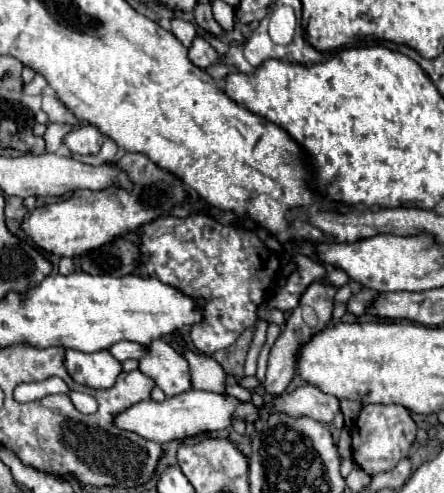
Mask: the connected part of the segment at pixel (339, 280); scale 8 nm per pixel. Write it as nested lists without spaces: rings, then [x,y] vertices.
[[[336,268],[336,270],[328,272],[324,280],[326,280],[328,284],[332,284],[332,286],[344,286],[344,284],[348,284],[348,282],[350,282],[350,276],[348,276],[344,270]]]

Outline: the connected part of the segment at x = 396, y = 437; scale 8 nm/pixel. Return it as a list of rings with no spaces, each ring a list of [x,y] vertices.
[[[366,404],[356,420],[356,428],[352,430],[352,458],[370,476],[388,472],[396,468],[396,464],[410,454],[410,448],[416,440],[416,432],[418,428],[404,406]]]

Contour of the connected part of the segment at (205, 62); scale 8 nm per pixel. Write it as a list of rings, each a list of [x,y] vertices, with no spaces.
[[[194,38],[192,46],[188,48],[188,58],[192,60],[192,64],[196,64],[198,68],[208,68],[212,64],[218,64],[222,58],[220,54],[204,40],[204,38]]]

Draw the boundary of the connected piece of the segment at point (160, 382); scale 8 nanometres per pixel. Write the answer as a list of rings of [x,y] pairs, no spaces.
[[[156,340],[148,346],[152,354],[140,360],[140,370],[150,376],[166,396],[176,396],[192,390],[188,360],[178,354],[166,340]]]

